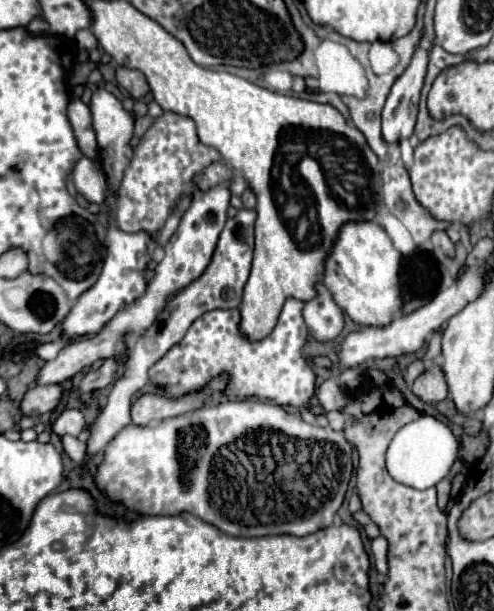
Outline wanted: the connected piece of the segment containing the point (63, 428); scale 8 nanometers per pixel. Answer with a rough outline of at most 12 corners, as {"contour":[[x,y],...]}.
{"contour":[[64,410],[52,430],[78,436],[86,428],[80,410]]}

